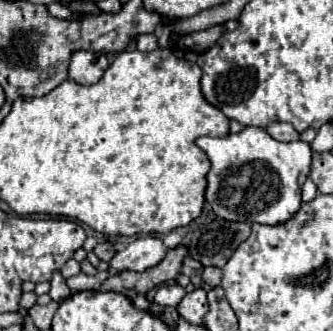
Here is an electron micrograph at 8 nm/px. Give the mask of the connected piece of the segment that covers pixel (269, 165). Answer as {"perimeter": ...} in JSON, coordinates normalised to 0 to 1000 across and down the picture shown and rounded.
{"perimeter":[[[733,384],[721,402],[673,414],[595,414],[589,438],[631,480],[619,607],[661,662],[829,680],[865,668],[901,631],[901,577],[931,523],[931,432],[901,420],[847,432],[787,384]]]}

